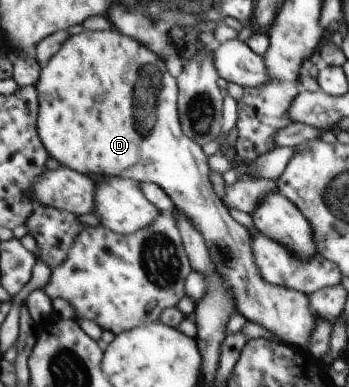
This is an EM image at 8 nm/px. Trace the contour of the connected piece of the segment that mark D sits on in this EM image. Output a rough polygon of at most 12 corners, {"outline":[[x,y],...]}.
{"outline":[[115,28],[40,69],[37,131],[94,178],[159,185],[247,321],[309,345],[301,291],[248,229],[179,123],[163,58]]}

